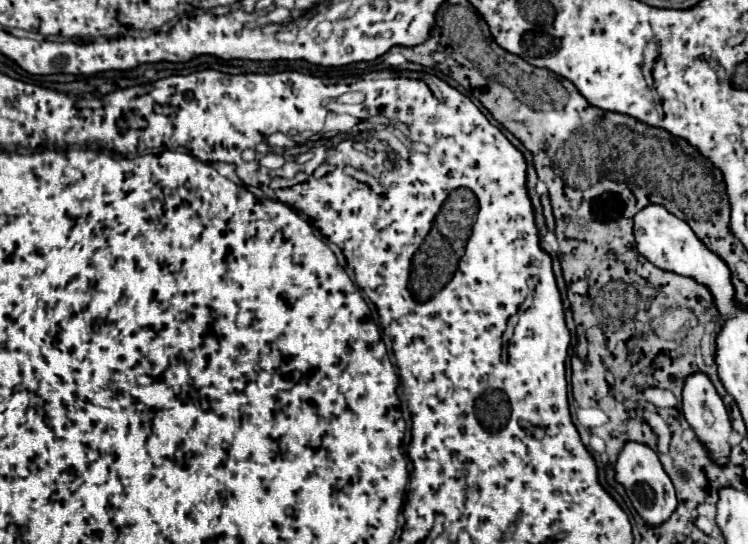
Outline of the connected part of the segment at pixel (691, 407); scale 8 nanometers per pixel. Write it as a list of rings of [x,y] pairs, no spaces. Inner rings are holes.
[[[702,372],[698,374],[692,374],[686,378],[686,384],[684,384],[684,416],[690,424],[690,428],[694,430],[696,438],[708,448],[708,458],[714,460],[716,464],[724,466],[728,464],[728,452],[730,452],[730,444],[728,444],[728,438],[730,438],[730,432],[732,432],[732,426],[730,426],[730,418],[728,418],[728,412],[726,412],[726,406],[722,402],[722,398],[716,394],[710,378]]]

